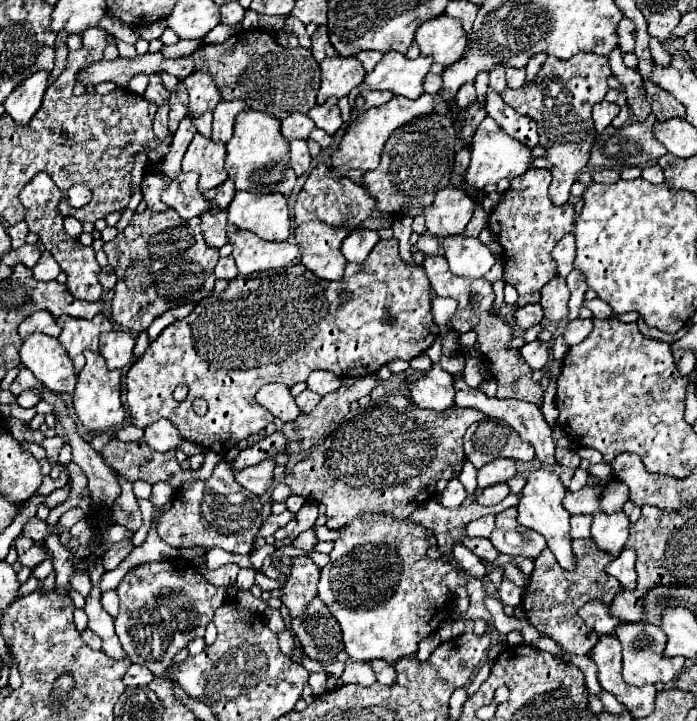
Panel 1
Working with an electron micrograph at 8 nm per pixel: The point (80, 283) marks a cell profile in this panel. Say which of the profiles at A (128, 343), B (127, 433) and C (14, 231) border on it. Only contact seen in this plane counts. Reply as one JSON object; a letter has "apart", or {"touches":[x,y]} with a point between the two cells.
{"A":"apart","B":"apart","C":{"touches":[26,225]}}

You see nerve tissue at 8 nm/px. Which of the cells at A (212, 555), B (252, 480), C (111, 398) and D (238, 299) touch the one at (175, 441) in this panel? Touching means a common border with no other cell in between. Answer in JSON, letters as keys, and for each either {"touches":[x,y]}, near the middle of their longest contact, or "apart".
{"A":"apart","B":"apart","C":"apart","D":{"touches":[170,422]}}

